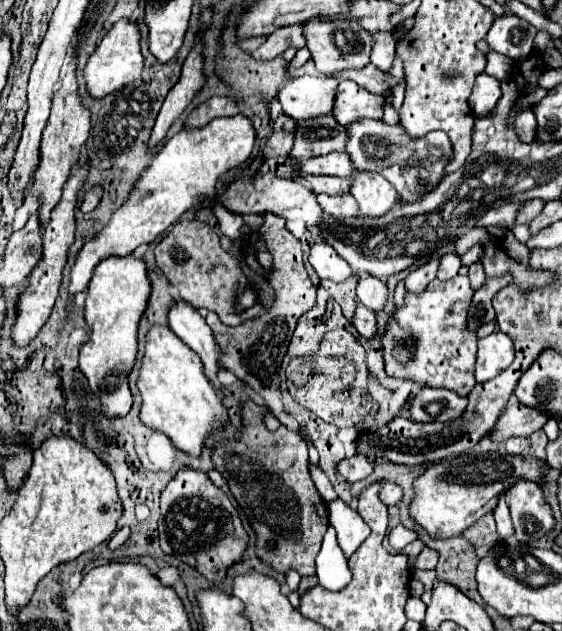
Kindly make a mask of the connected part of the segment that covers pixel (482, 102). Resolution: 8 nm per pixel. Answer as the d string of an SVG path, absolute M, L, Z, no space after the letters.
M479 74L469 98L469 106L473 110L475 116L487 114L489 110L493 110L493 106L497 104L497 100L501 98L501 86L499 80L489 76L489 74Z

